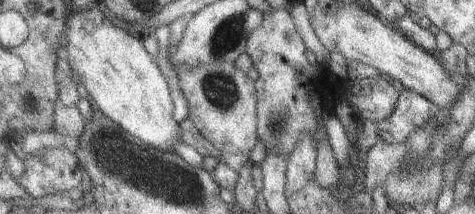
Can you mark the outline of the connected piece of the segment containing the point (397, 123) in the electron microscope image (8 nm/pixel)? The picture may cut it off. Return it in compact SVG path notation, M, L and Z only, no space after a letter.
M404 88L399 95L394 113L376 124L379 140L391 144L406 143L407 139L430 117L435 117L439 110L440 107L427 97Z

